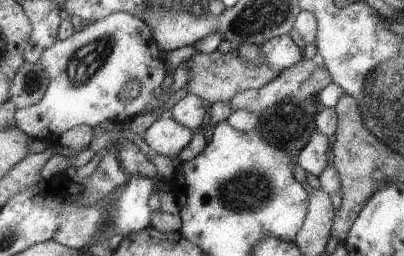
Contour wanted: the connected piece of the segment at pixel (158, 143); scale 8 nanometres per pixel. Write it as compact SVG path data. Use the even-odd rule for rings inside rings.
M165 115L157 119L141 134L143 141L151 147L151 154L168 155L175 158L193 137L194 131Z

